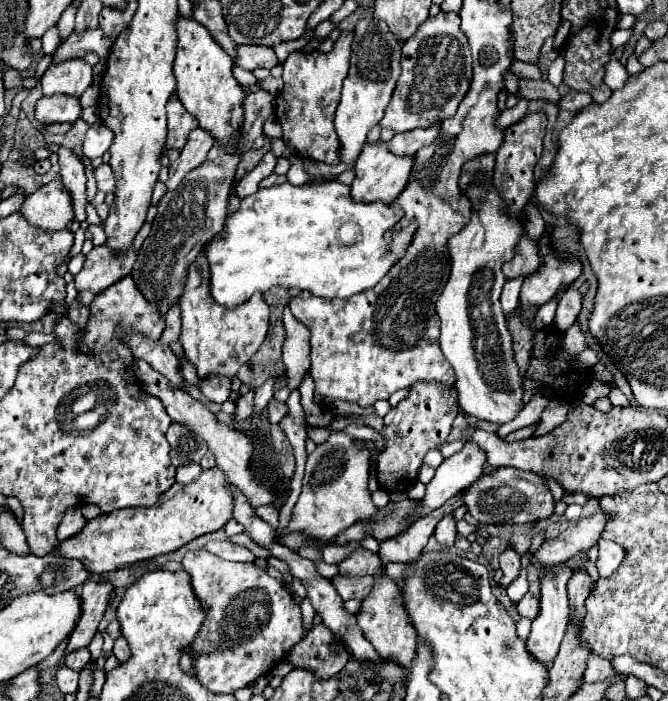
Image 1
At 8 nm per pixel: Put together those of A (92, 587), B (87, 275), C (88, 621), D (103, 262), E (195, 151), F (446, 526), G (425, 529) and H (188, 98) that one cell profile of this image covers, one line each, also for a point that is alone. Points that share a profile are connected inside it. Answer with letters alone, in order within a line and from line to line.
A C
B D
E
F
G
H

